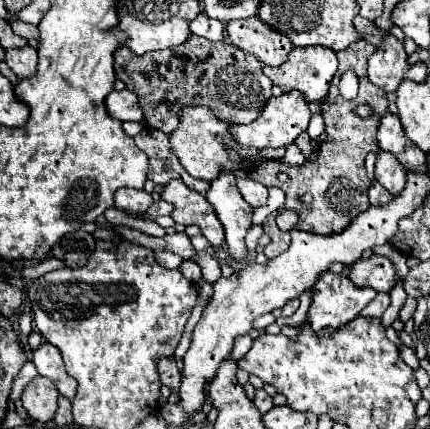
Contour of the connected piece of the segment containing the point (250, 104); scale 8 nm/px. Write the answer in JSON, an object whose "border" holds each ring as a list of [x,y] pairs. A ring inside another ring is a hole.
{"border":[[[190,34],[186,42],[174,48],[158,50],[142,56],[134,54],[126,46],[120,46],[114,52],[114,70],[118,80],[122,80],[128,86],[132,84],[132,92],[138,94],[146,122],[152,128],[158,128],[166,134],[170,134],[178,124],[176,112],[182,106],[204,104],[214,112],[216,118],[222,118],[232,124],[246,124],[258,118],[262,106],[272,96],[270,92],[272,82],[262,74],[262,62],[256,56],[242,52],[230,42],[210,42],[196,34]],[[200,68],[204,72],[194,72]],[[150,78],[158,78],[158,84],[152,84]],[[182,82],[190,82],[190,84],[182,86]]]}

